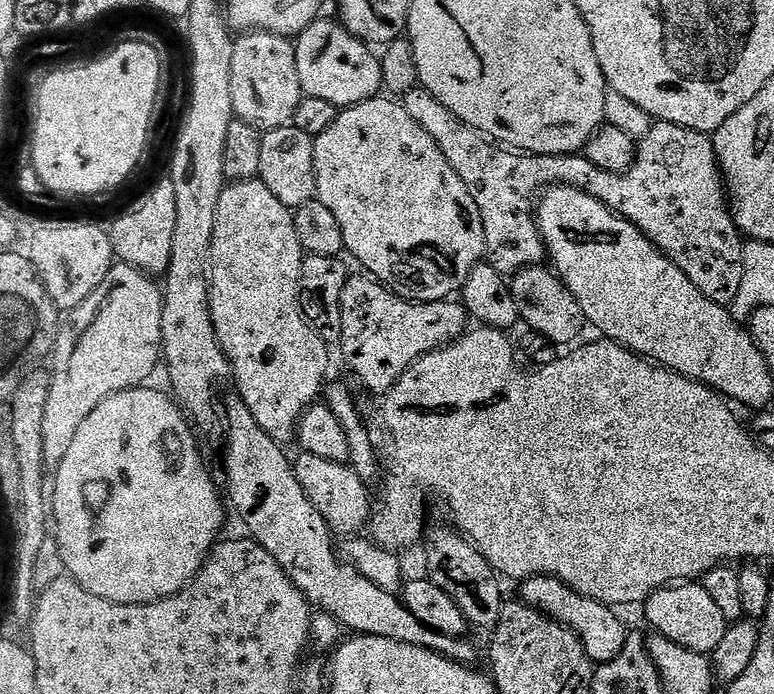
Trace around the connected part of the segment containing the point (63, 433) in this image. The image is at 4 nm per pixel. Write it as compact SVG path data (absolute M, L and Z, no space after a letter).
M113 263L110 274L82 302L72 309L63 321L56 350L50 357L52 372L46 415L42 421L42 450L46 462L55 466L66 458L66 450L74 443L82 422L98 410L106 398L149 383L156 363L162 360L162 310L164 292L153 277L131 268L128 264Z

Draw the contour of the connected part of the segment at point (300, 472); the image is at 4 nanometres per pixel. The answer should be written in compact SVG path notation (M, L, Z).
M304 452L300 457L295 457L294 467L302 490L306 490L306 498L310 498L318 514L322 514L326 526L337 537L352 536L369 527L374 500L373 497L368 497L369 485L364 484L358 474L354 474L351 466L329 462L326 458Z

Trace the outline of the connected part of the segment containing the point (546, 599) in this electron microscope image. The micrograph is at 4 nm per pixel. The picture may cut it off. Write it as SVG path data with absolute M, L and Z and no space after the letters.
M533 576L531 579L523 581L520 588L522 588L521 599L525 603L539 609L578 636L587 656L593 660L593 663L601 664L612 661L625 645L627 627L624 628L615 613L617 611L609 605L578 595L572 588L566 587L562 581L550 576Z

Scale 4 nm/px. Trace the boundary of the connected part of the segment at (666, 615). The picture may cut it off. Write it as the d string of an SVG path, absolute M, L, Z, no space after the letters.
M680 582L675 586L660 588L643 605L642 611L652 623L653 633L670 638L670 642L678 646L686 646L686 650L705 654L715 653L730 627L730 621L722 618L718 605L710 599L710 594L706 594L700 582Z

